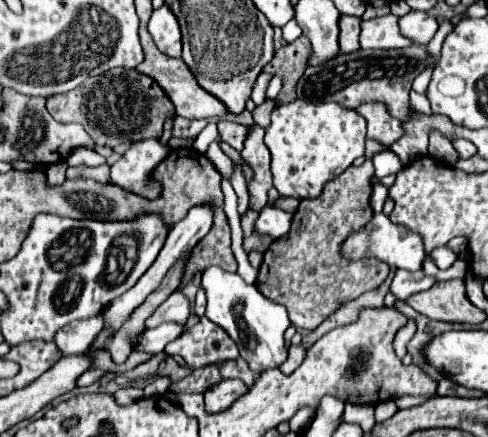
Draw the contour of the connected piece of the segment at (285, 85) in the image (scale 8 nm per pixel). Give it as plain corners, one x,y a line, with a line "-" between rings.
300,35
294,43
276,51
274,59
264,67
266,73
282,77
282,105
296,101
296,83
306,69
310,49
308,37

